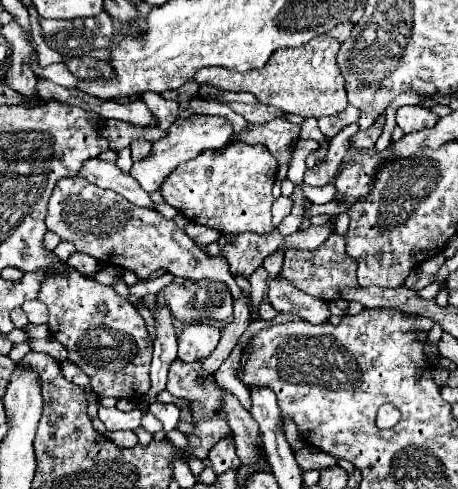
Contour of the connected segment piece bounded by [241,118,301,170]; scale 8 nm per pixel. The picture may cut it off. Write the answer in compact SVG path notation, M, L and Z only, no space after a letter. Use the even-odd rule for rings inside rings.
M275 118L265 126L251 126L247 132L241 134L241 140L247 144L267 146L269 152L275 156L279 170L285 170L289 164L291 146L295 146L301 140L299 130L299 124L289 122L285 118Z

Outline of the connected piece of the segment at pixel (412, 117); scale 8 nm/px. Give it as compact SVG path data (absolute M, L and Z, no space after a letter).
M403 106L397 110L397 122L403 132L419 132L423 128L433 128L439 116L421 106Z

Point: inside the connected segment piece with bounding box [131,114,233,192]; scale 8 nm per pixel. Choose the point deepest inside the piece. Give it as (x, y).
(188, 137)

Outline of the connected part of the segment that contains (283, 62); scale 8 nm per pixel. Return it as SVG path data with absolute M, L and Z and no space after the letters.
M323 34L309 40L309 44L301 48L275 50L275 56L271 56L271 60L263 68L251 70L251 72L237 72L237 70L213 66L213 68L203 68L193 80L197 84L209 84L223 90L251 92L259 102L277 106L283 112L295 114L301 118L333 116L343 112L349 104L347 92L345 92L345 78L337 64L339 48L341 44L335 38Z

